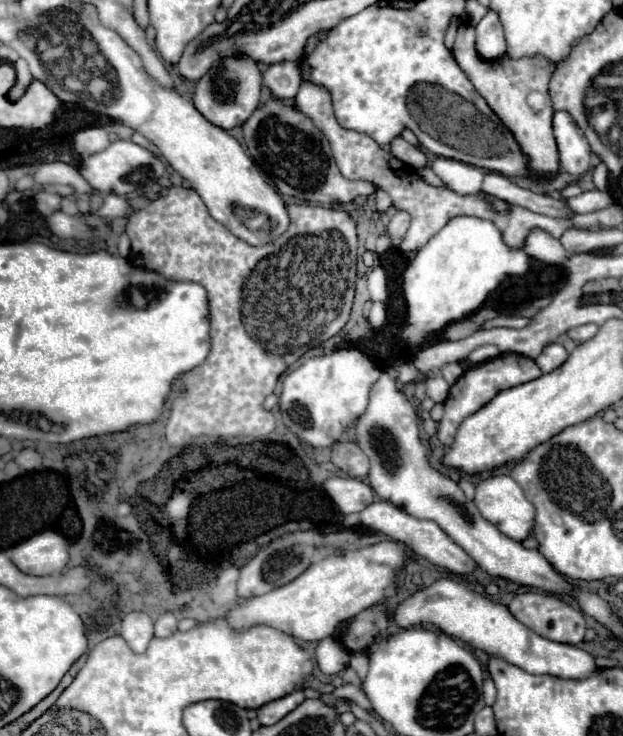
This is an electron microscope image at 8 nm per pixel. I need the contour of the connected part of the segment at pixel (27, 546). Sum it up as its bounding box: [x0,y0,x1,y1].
[10,531,68,573]

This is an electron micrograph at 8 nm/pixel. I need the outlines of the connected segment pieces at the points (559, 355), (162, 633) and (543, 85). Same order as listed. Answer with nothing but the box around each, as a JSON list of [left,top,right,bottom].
[[536,343,568,371],[154,613,178,637],[452,23,558,175]]

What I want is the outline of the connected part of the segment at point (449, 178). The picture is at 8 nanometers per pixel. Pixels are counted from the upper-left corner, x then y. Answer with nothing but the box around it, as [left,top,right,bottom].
[430,157,482,195]

